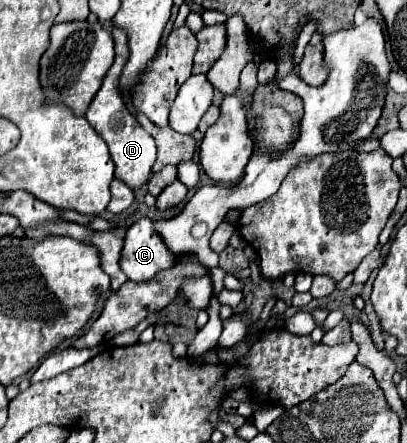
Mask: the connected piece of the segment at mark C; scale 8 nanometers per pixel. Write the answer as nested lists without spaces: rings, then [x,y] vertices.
[[[140,218],[128,228],[120,256],[120,268],[132,282],[146,282],[160,270],[166,270],[174,264],[176,254],[172,254],[162,236],[158,236],[154,220]]]

